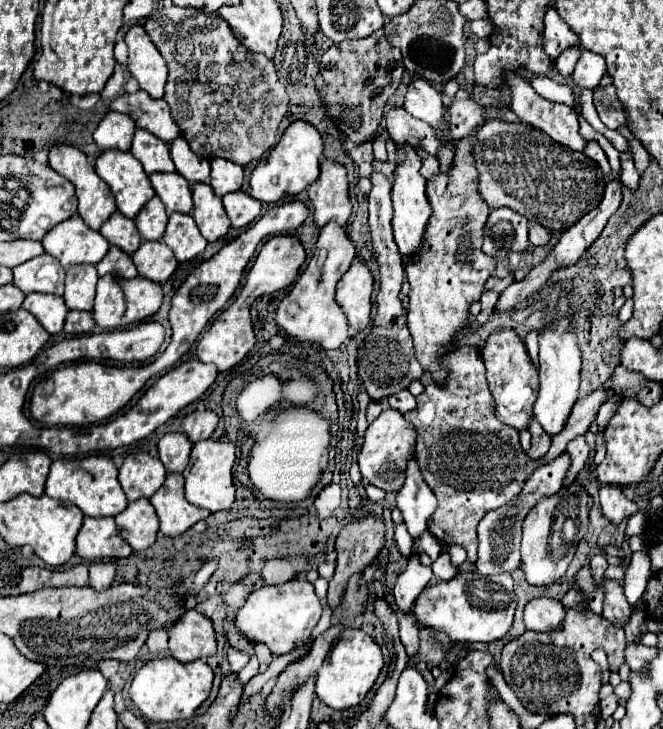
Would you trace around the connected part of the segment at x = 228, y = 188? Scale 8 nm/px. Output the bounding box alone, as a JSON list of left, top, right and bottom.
[210,159,242,197]

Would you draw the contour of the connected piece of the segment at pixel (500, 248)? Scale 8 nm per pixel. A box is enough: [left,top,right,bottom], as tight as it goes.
[482,209,528,261]

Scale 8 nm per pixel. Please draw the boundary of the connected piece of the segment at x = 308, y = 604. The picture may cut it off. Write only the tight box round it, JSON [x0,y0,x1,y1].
[236,579,322,655]

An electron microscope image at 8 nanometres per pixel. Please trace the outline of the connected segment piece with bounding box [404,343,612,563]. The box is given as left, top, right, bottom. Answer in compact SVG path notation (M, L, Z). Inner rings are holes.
M460 343L450 355L444 357L444 367L450 371L450 377L444 387L438 387L430 373L426 373L420 381L424 383L426 391L416 397L418 407L404 417L416 427L418 441L416 441L416 459L420 473L428 487L434 491L438 499L438 507L428 521L428 531L442 543L442 545L462 545L468 551L468 561L476 561L476 527L482 517L506 505L520 493L524 481L532 475L538 465L552 461L554 457L566 451L568 441L578 435L584 435L596 419L600 405L606 401L608 391L612 389L612 381L606 381L604 387L592 391L590 395L576 401L568 425L552 441L550 451L544 459L532 461L518 443L518 431L504 425L494 415L494 399L488 391L486 383L486 367L470 343Z

